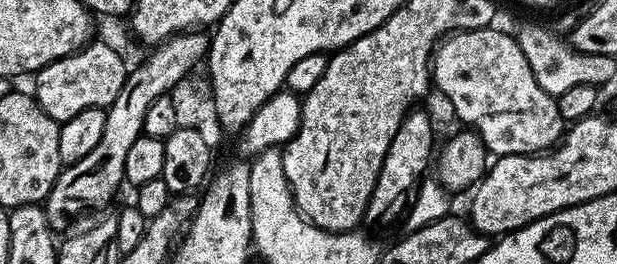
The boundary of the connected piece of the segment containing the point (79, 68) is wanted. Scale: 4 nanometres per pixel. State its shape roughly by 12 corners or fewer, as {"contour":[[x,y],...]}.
{"contour":[[94,40],[37,70],[31,89],[58,123],[105,109],[127,64]]}

